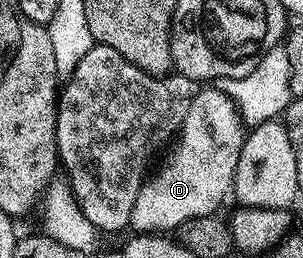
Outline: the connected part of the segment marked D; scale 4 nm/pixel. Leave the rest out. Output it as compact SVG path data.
M207 85L204 87L207 87L204 89L204 91L203 88L196 90L195 96L193 97L193 101L189 105L189 113L185 113L185 121L183 122L183 126L180 127L179 134L173 143L173 146L175 146L175 148L173 148L172 151L168 153L167 160L165 160L164 163L160 165L159 172L157 172L155 176L153 176L154 174L152 174L150 177L144 178L143 184L141 185L141 189L137 193L137 201L133 201L133 213L131 214L130 226L132 228L136 227L136 232L174 232L185 221L189 221L193 217L205 217L206 215L216 214L216 212L220 210L218 207L226 201L227 195L229 199L229 196L232 194L235 185L235 174L237 173L237 161L241 157L241 149L243 148L243 140L245 138L245 120L240 114L239 108L236 106L236 100L232 98L232 96L229 97L226 95L225 92L218 91L218 89L215 88L218 86L215 85Z

